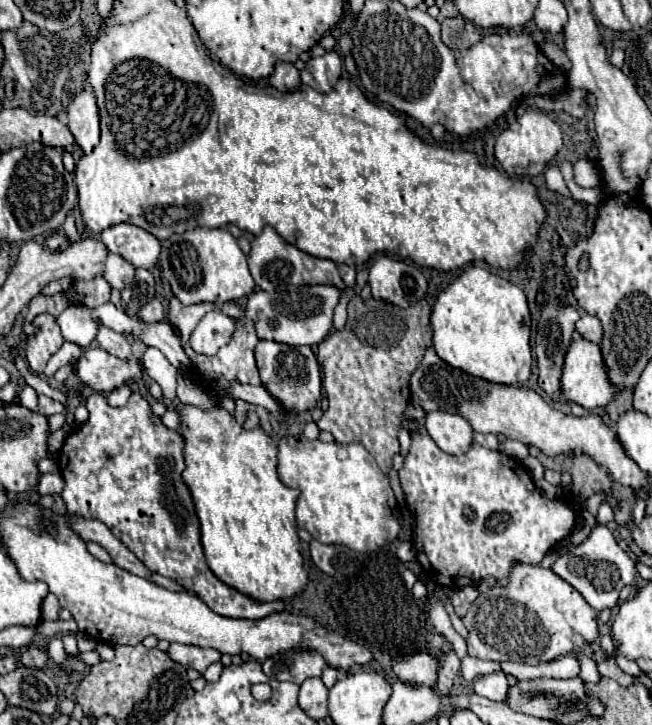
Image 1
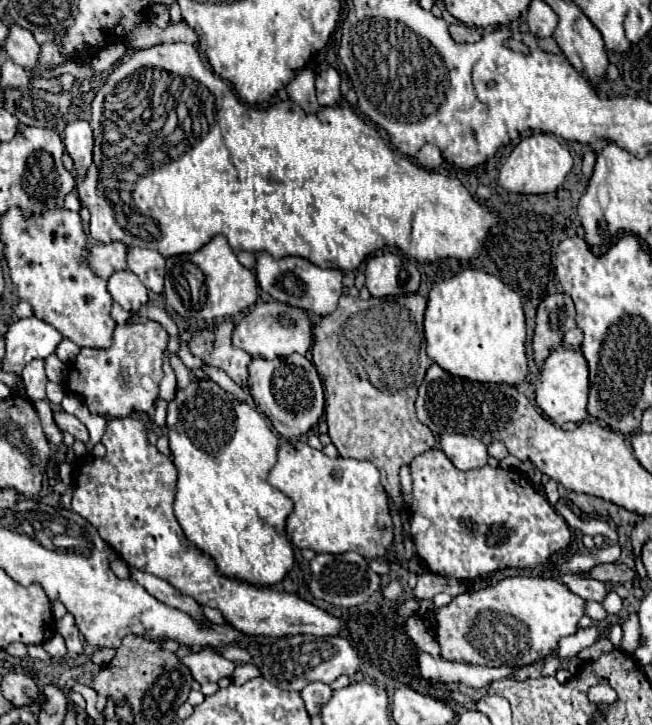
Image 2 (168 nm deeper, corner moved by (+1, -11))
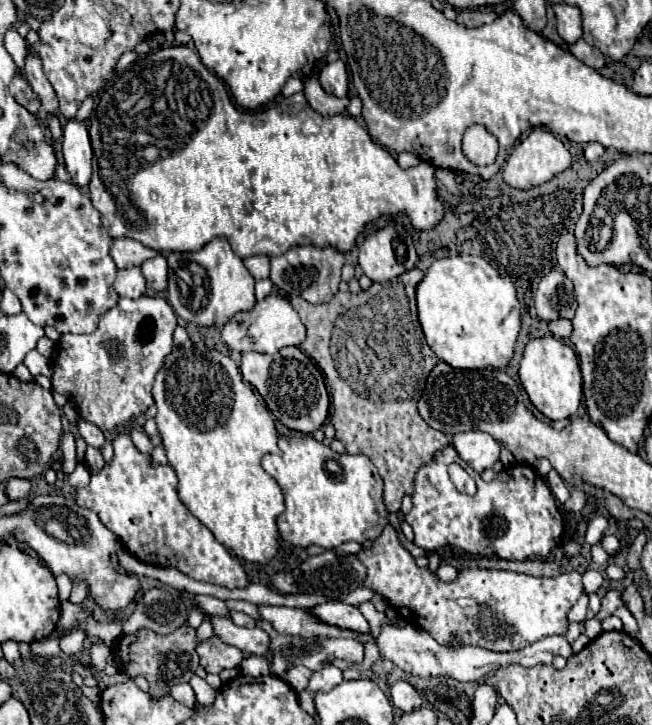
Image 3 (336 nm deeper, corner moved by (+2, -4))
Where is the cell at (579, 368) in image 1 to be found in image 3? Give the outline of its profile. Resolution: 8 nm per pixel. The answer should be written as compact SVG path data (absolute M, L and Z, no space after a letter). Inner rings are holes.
M554 336L530 340L524 348L518 376L530 402L546 418L564 420L576 414L582 400L582 374L580 374L576 352L562 340L556 340Z

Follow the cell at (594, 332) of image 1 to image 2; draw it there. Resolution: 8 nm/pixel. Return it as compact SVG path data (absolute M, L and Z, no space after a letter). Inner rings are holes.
M579 327L567 331L567 335L563 337L563 343L569 345L569 347L573 347L573 349L579 349L581 343L583 343L583 331Z

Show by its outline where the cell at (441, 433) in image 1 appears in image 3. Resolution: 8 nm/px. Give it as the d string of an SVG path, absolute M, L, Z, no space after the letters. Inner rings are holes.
M480 430L456 434L454 448L462 456L462 460L476 472L492 468L494 462L500 458L500 442L496 442L490 434Z

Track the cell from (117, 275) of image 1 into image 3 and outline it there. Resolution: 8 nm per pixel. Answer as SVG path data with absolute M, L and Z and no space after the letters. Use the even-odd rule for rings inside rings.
M126 268L126 270L118 270L116 274L116 282L114 282L114 290L118 292L118 296L122 298L138 298L144 294L144 276L140 272L140 268Z

